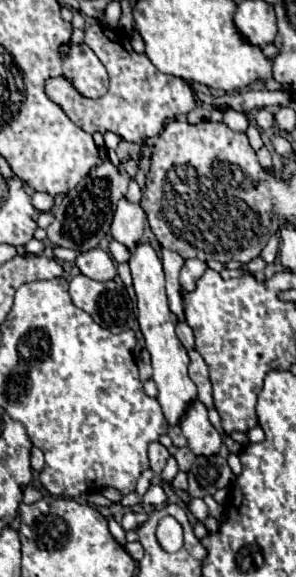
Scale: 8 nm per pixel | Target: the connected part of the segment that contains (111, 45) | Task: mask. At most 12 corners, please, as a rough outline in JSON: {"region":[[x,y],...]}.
{"region":[[85,29],[109,91],[63,76],[45,93],[87,133],[143,145],[197,107],[191,85],[135,53],[121,29]]}

